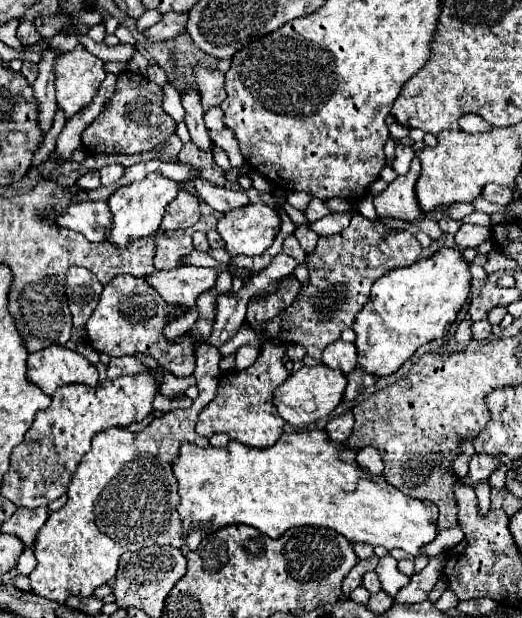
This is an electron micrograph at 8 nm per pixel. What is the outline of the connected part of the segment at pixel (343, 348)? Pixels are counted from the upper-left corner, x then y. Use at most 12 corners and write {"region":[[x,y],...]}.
{"region":[[336,340],[324,348],[322,362],[350,374],[356,368],[356,346]]}

